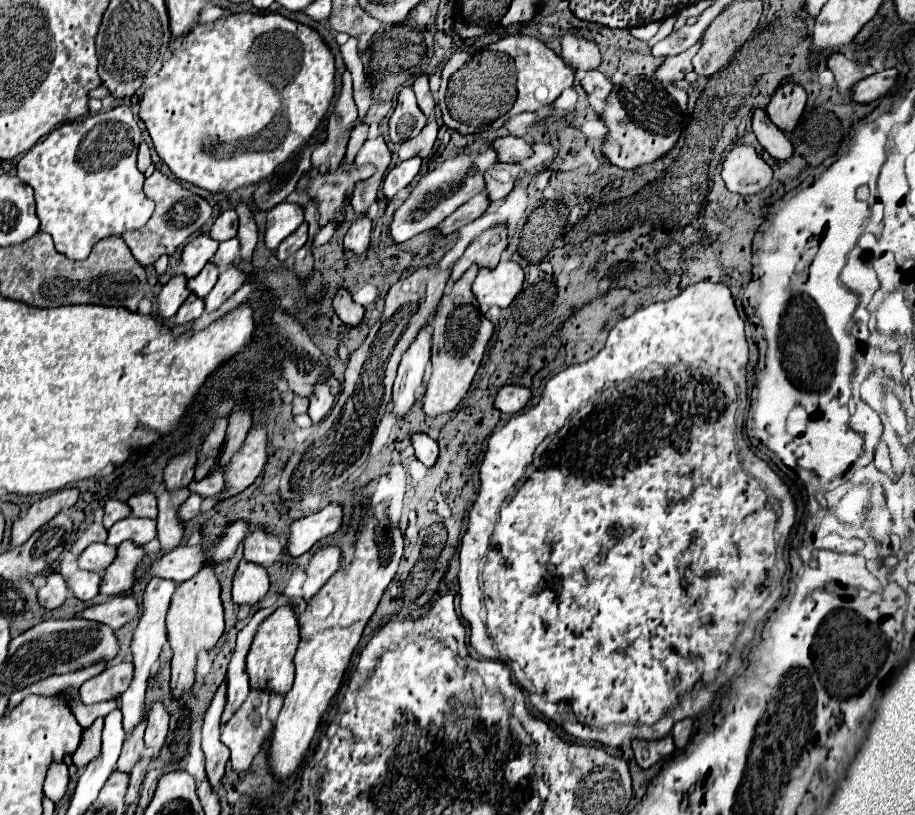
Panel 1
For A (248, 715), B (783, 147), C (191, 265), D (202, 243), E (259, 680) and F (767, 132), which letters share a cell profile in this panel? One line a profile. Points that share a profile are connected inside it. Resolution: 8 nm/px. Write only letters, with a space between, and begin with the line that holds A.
A
B F
C D
E

